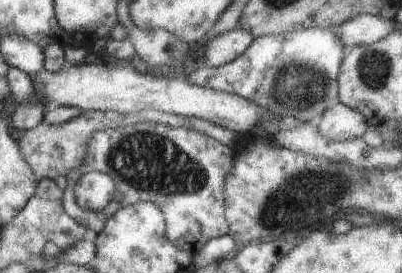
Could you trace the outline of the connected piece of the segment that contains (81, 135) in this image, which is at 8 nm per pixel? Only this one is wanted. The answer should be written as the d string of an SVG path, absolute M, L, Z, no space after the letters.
M146 109L136 112L117 113L103 110L82 110L80 115L67 123L54 126L42 121L34 128L28 129L22 133L19 139L16 139L20 154L24 161L30 167L34 178L38 181L43 178L54 180L57 176L66 176L72 169L82 164L86 152L88 137L94 131L103 128L114 128L136 124L137 122L157 122L171 127L185 125L185 117L179 114L168 114L157 110Z

